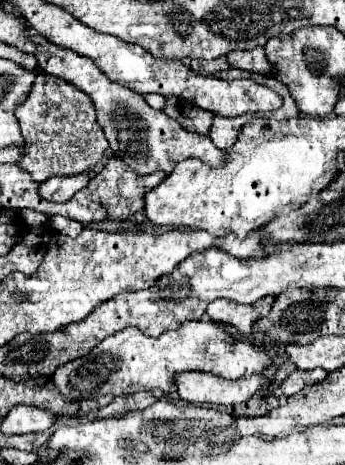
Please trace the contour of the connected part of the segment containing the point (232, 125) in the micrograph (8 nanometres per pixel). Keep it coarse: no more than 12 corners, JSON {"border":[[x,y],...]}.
{"border":[[213,113],[209,131],[219,149],[233,145],[247,117],[219,117]]}

